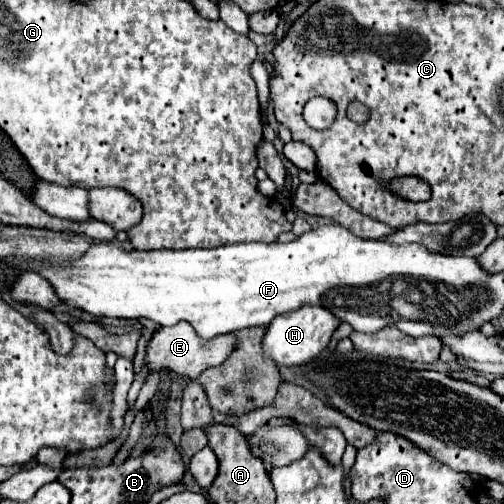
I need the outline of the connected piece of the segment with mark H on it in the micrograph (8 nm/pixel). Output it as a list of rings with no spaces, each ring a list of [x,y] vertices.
[[[300,307],[290,315],[278,315],[278,319],[274,319],[274,323],[270,323],[270,327],[266,329],[266,335],[262,339],[262,355],[278,367],[308,365],[326,349],[338,325],[340,321],[322,307]]]

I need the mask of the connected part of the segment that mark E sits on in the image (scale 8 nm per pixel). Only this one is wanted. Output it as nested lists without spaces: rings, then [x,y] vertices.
[[[186,321],[176,323],[174,327],[162,327],[160,331],[156,331],[146,347],[146,363],[148,369],[172,369],[178,375],[184,375],[188,379],[196,379],[202,371],[210,369],[210,367],[218,367],[222,365],[234,351],[238,343],[236,335],[218,335],[212,339],[202,339]]]

